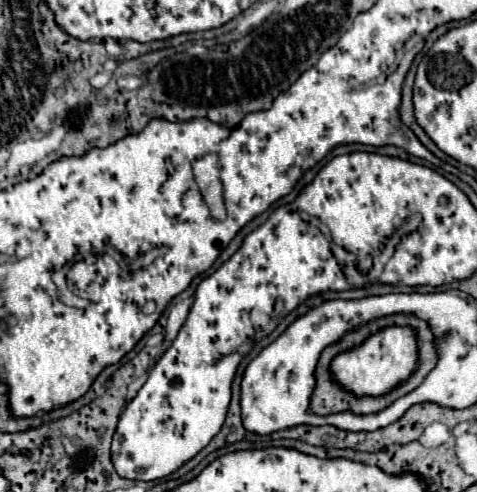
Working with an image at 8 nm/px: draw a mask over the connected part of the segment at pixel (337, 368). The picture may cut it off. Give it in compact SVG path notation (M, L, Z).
M389 325L379 329L377 333L369 335L361 345L345 349L331 359L331 379L347 393L355 397L383 397L391 389L395 389L401 381L405 383L419 365L419 345L417 345L417 331L411 325Z

